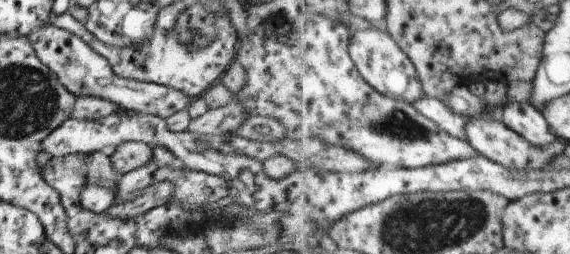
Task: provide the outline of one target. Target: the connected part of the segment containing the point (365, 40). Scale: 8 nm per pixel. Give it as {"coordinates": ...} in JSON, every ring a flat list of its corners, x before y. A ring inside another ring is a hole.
{"coordinates":[[385,28,354,32,351,36,349,51,362,76,382,94,409,103,419,101,425,94,421,76,414,61,407,52,402,52,402,48,394,42,394,38]]}

